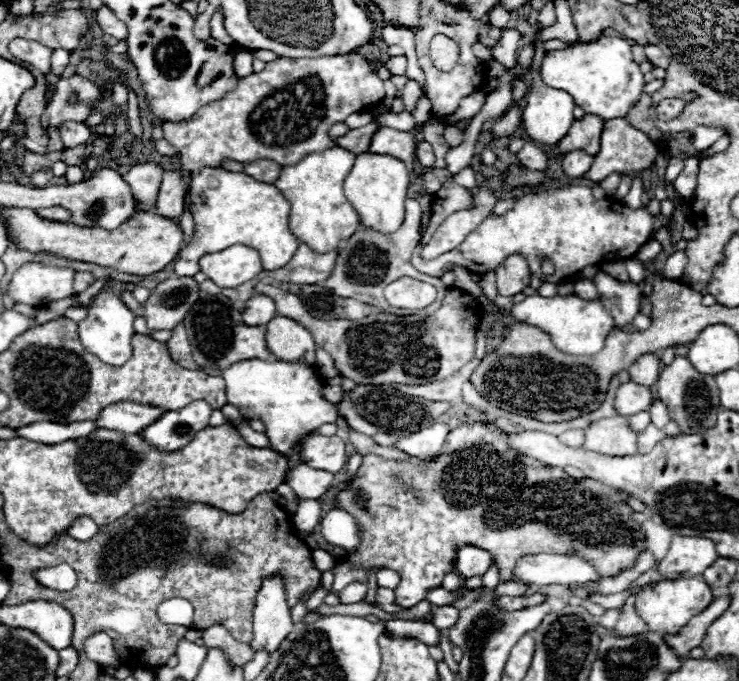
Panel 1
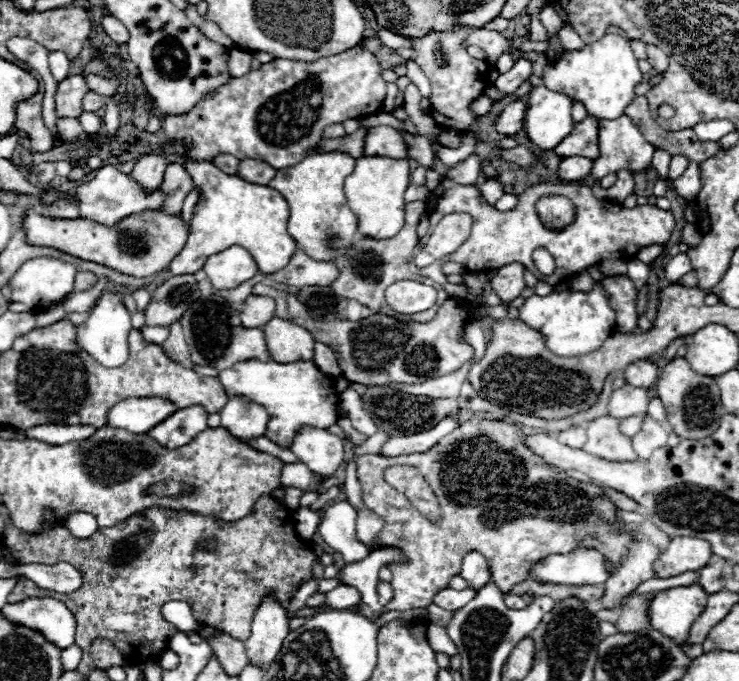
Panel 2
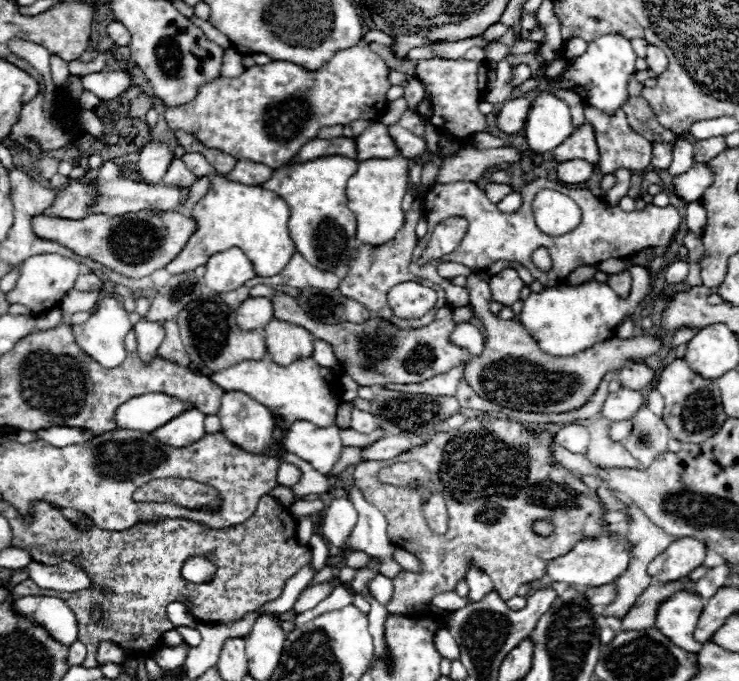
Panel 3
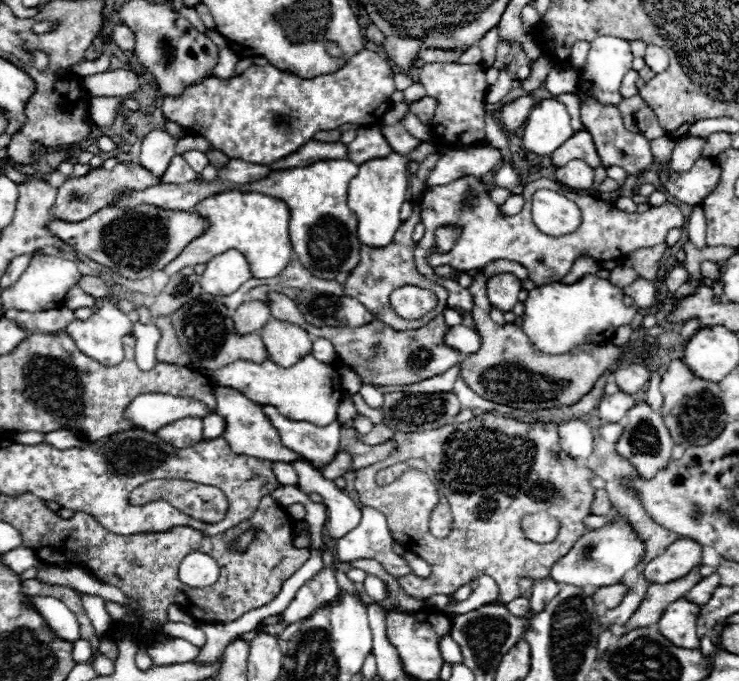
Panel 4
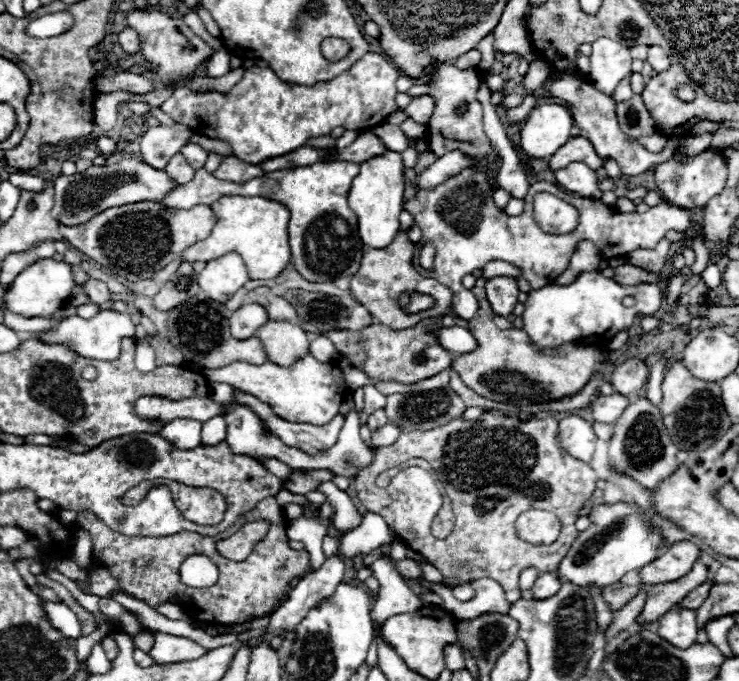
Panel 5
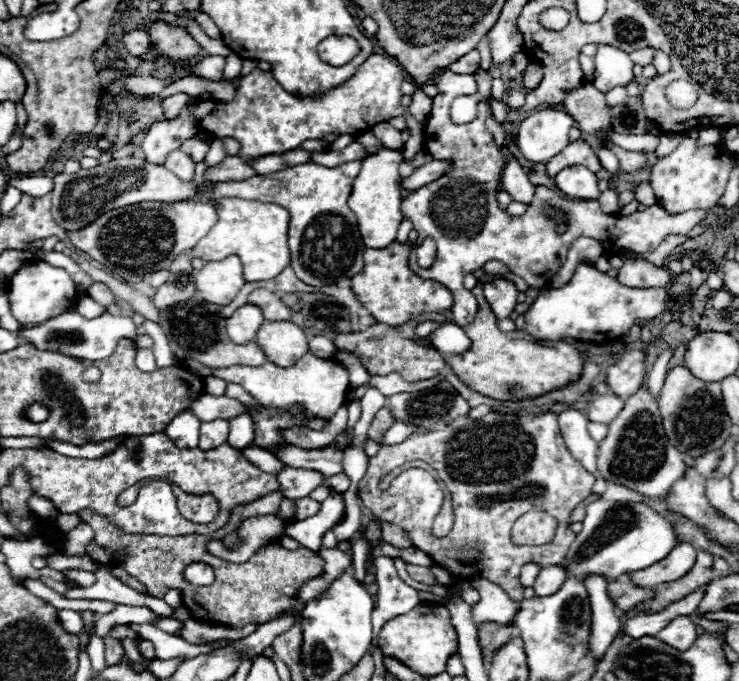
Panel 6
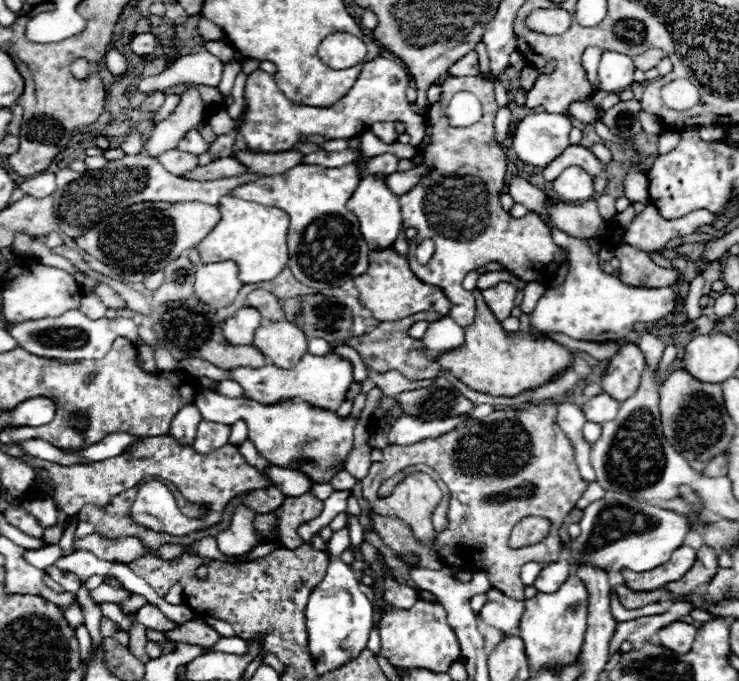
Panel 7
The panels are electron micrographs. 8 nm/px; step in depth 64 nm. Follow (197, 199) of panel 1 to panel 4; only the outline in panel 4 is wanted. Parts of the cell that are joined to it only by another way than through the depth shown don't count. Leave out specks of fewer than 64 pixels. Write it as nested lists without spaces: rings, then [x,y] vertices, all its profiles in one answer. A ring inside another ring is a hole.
[[[188,150],[188,152],[184,152],[182,154],[184,156],[184,160],[190,164],[190,168],[194,170],[194,172],[202,172],[204,170],[204,166],[208,164],[208,156],[204,154],[204,152],[200,152],[200,150]],[[230,190],[222,192],[220,196],[206,198],[194,210],[200,212],[202,216],[208,216],[210,228],[204,236],[192,240],[192,244],[188,244],[188,248],[184,248],[184,252],[164,268],[166,276],[180,272],[184,266],[206,264],[212,256],[228,252],[228,248],[244,252],[244,258],[248,260],[254,278],[274,278],[294,258],[294,250],[290,246],[290,236],[288,236],[290,210],[282,200],[258,192],[242,194],[238,190]]]

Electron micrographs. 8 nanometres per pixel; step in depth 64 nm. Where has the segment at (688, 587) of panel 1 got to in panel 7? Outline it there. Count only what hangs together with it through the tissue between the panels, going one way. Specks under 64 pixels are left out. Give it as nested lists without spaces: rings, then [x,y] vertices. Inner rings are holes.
[[[672,622],[670,626],[666,626],[658,632],[658,642],[676,654],[684,654],[684,652],[692,650],[694,636],[696,636],[696,628],[692,624]]]

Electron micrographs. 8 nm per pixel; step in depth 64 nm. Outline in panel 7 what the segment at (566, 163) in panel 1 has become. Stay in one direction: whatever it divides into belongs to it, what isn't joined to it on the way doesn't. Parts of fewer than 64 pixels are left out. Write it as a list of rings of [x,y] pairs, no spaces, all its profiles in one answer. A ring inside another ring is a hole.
[[[570,166],[552,182],[552,190],[562,202],[584,202],[594,196],[592,184],[594,178],[586,170]]]

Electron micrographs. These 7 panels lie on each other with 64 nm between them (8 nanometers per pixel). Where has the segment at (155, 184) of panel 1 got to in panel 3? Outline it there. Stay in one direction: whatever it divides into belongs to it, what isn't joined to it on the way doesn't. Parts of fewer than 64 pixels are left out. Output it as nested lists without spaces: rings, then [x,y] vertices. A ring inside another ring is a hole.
[[[152,140],[142,148],[136,170],[142,174],[142,178],[148,184],[158,184],[158,182],[162,182],[172,158],[174,158],[174,154],[166,142]]]

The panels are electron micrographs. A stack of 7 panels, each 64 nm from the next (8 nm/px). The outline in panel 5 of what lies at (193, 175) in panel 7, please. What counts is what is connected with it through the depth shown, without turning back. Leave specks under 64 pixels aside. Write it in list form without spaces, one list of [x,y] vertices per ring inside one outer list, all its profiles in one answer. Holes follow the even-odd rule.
[[[226,156],[222,164],[212,172],[212,176],[216,176],[218,180],[244,182],[256,176],[264,176],[264,172],[256,164],[244,164],[244,160],[236,160],[236,156]]]

